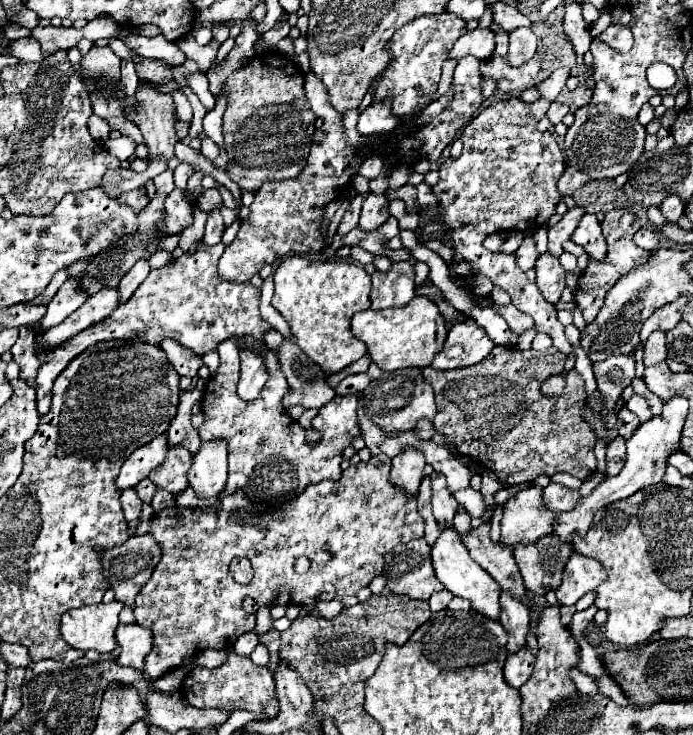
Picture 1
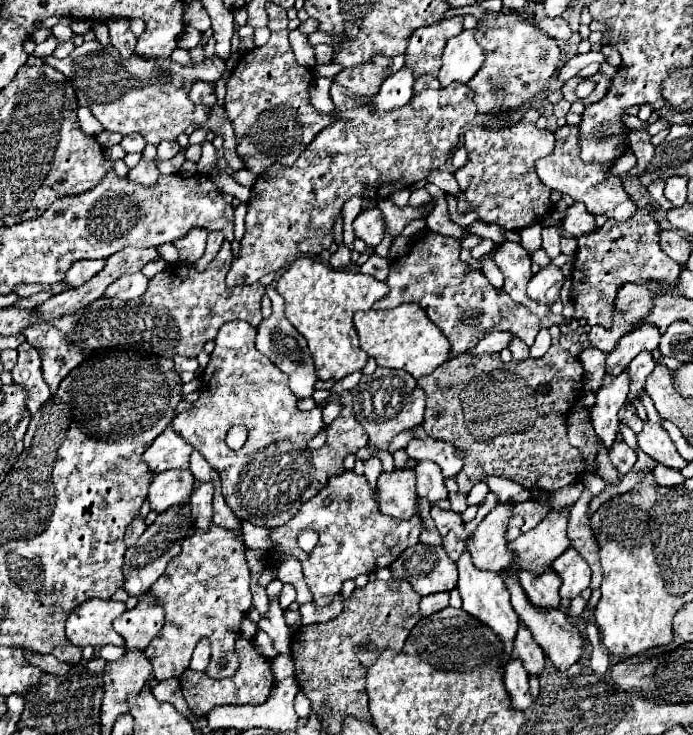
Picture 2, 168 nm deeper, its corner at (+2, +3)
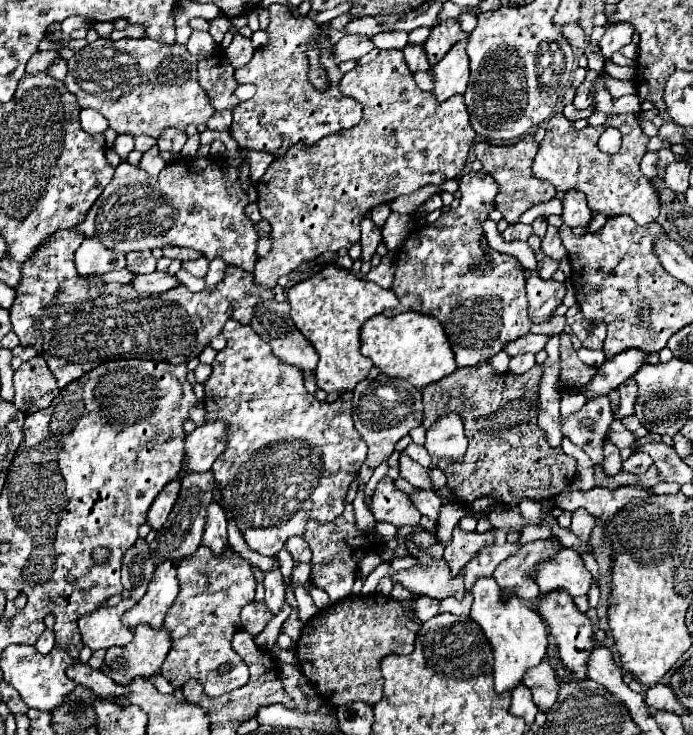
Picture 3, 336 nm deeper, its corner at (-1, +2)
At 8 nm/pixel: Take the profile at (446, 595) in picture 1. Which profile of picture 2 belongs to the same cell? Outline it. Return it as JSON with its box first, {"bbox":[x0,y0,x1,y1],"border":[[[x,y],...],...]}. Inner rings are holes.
{"bbox":[421,592,449,616],"border":[[[439,592],[439,594],[429,594],[421,600],[421,614],[431,616],[443,608],[449,606],[449,592]]]}

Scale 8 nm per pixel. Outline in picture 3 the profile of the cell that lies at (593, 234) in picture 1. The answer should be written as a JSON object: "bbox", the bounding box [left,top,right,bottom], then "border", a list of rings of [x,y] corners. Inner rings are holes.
{"bbox":[562,189,592,227],"border":[[[576,189],[572,193],[566,193],[562,199],[562,219],[568,227],[578,227],[578,225],[586,225],[592,217],[592,211],[586,205],[586,197],[582,193],[576,193]]]}

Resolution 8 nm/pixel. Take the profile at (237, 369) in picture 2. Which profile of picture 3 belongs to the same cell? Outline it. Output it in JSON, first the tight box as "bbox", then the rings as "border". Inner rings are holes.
{"bbox":[204,319,366,555],"border":[[[230,319],[222,335],[228,339],[228,345],[212,363],[212,375],[204,385],[204,403],[210,421],[222,419],[230,425],[230,431],[228,447],[216,459],[212,471],[222,491],[224,505],[236,521],[246,545],[260,555],[278,555],[290,537],[304,535],[308,519],[328,523],[340,517],[350,483],[356,479],[366,459],[366,445],[352,423],[352,393],[340,395],[334,403],[318,401],[306,391],[304,373],[280,361],[272,353],[272,347],[262,341],[250,325]]]}

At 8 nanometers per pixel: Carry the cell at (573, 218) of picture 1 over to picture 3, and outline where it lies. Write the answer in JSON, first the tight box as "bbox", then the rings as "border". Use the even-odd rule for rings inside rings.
{"bbox":[542,225,566,261],"border":[[[552,225],[548,227],[548,231],[546,231],[544,239],[542,239],[542,251],[544,251],[544,255],[548,255],[548,257],[552,257],[556,261],[566,259],[566,249],[562,245],[562,239],[558,235],[558,229],[552,227]]]}

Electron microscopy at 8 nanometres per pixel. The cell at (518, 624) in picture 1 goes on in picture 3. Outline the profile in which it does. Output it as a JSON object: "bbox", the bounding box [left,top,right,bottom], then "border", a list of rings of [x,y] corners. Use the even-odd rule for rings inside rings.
{"bbox":[524,659,560,713],"border":[[[544,659],[540,665],[532,667],[526,673],[524,685],[532,691],[532,701],[536,703],[536,707],[540,711],[546,713],[546,711],[552,709],[552,705],[556,703],[556,697],[558,697],[560,681],[556,679],[556,673],[550,667],[548,659]]]}

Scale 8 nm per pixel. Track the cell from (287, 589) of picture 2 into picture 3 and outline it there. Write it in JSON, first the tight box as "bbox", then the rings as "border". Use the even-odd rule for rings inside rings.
{"bbox":[292,563,312,585],"border":[[[296,563],[294,567],[294,583],[292,585],[298,585],[298,583],[306,583],[310,579],[310,569],[312,569],[312,563]]]}

